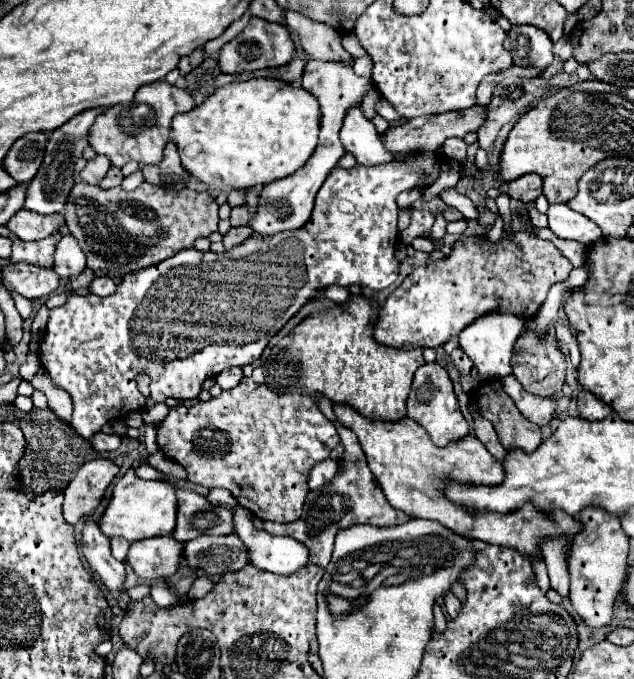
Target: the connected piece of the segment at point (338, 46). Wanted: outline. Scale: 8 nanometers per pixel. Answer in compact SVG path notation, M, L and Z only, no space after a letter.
M286 10L284 12L286 28L300 38L300 44L308 58L314 60L352 60L352 56L342 48L342 34L324 24L314 22L300 12Z

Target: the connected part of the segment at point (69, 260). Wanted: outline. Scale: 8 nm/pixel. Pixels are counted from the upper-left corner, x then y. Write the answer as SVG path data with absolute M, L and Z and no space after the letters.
M64 236L62 242L56 246L54 254L54 270L62 278L78 276L86 268L86 254L78 246L76 238Z

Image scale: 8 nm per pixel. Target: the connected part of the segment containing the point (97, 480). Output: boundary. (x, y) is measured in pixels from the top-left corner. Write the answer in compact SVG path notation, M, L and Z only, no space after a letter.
M90 460L82 464L64 490L64 520L76 524L78 520L88 518L116 474L118 466L110 460Z

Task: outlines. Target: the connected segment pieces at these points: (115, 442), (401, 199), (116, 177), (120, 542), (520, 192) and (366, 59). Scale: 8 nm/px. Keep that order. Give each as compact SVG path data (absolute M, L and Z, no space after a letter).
M96 432L92 438L90 438L92 446L100 452L104 450L116 450L120 446L120 436L118 434L104 434L104 432Z
M410 190L410 192L402 192L400 196L398 196L398 208L408 208L408 206L412 206L418 198L422 196L422 190Z
M112 166L112 168L108 170L108 174L106 174L106 178L100 182L100 188L114 188L114 186L120 186L122 180L124 180L122 170L116 168L116 166Z
M116 536L116 538L110 538L110 542L112 542L112 556L116 558L116 560L126 560L126 554L128 554L128 546L130 546L130 542L126 542L124 538L120 538L120 536Z
M524 174L512 182L504 182L500 188L490 188L486 194L496 198L500 192L506 192L510 198L520 202L534 202L542 194L542 176L540 174Z
M362 56L362 58L356 58L354 60L354 72L358 76L364 76L364 78L370 78L372 76L372 58L370 56Z

